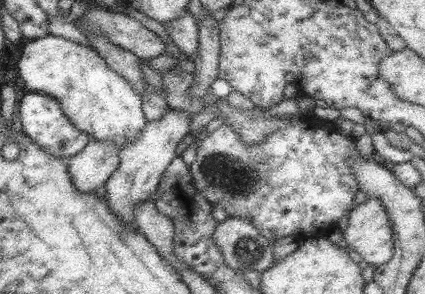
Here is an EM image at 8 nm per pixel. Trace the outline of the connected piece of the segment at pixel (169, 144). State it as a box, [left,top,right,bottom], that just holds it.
[105,108,190,231]

